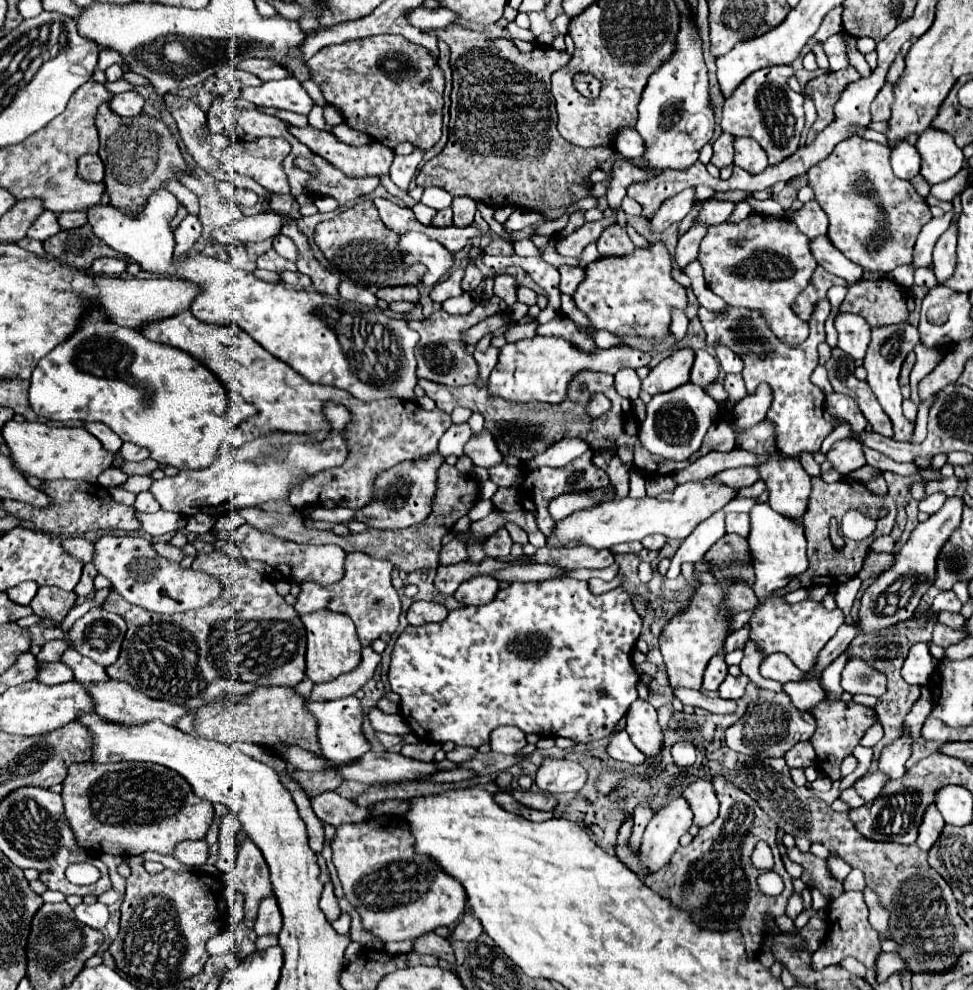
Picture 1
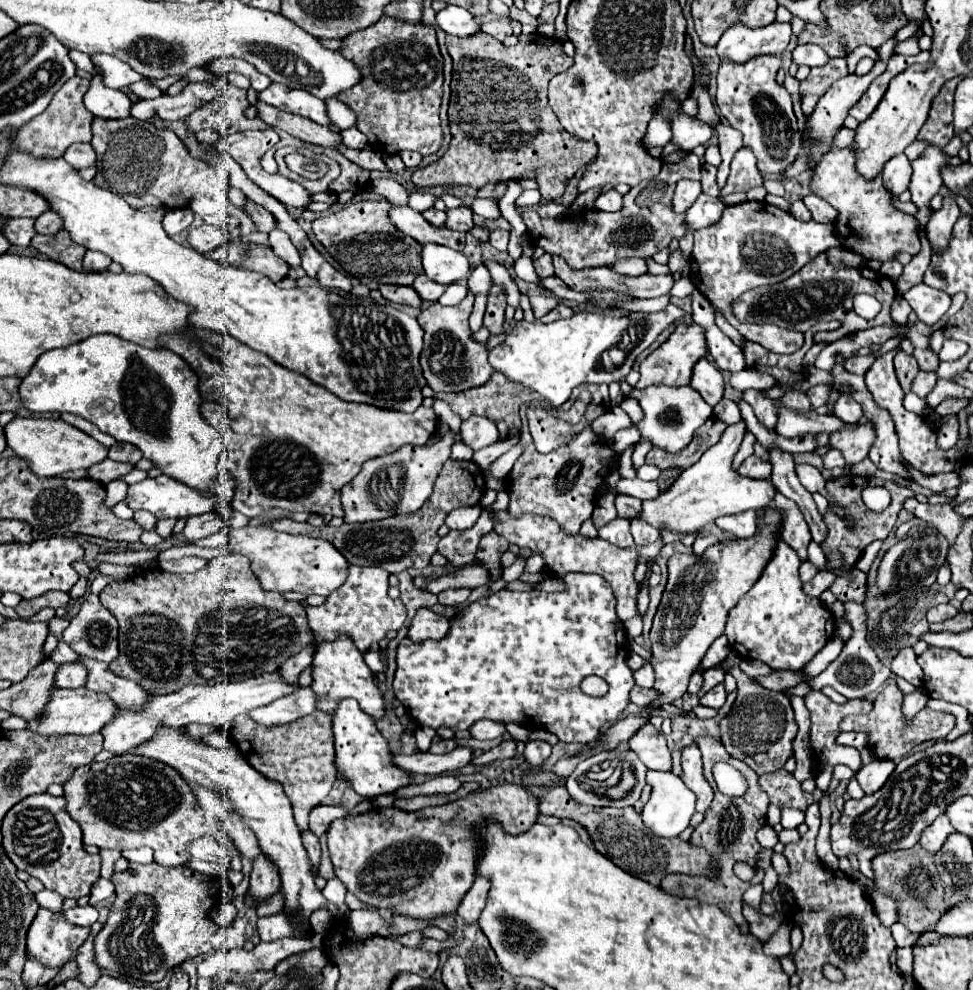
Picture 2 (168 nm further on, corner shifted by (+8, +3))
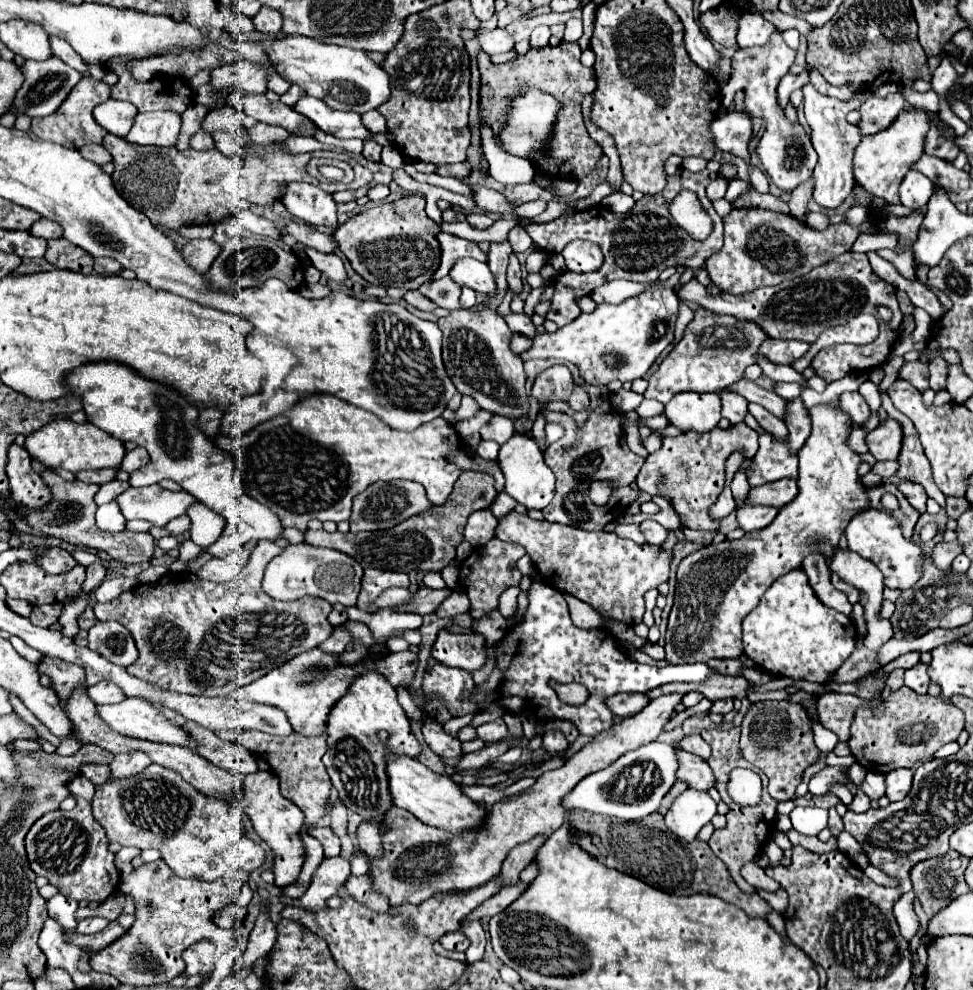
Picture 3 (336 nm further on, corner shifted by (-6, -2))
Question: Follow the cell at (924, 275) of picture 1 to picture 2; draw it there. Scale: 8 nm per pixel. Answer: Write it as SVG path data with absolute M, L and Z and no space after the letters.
M889 261L889 263L883 263L879 271L881 271L885 277L889 277L889 279L893 281L893 279L897 279L897 277L901 275L901 271L903 271L903 265L901 265L899 261Z

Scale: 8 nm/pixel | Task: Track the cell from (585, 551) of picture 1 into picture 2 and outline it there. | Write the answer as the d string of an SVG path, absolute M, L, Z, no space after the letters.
M495 511L495 527L493 531L499 533L503 539L509 543L515 543L519 547L529 547L531 551L541 551L545 555L545 565L547 569L563 577L569 571L581 571L581 573L597 573L609 583L615 583L613 591L617 597L617 615L627 621L631 617L637 617L637 595L639 595L639 585L635 583L635 565L637 565L637 551L635 549L619 549L615 545L605 543L601 537L587 539L583 535L565 535L559 525L549 519L549 517L539 517L539 515L523 515L519 519L513 519L507 511Z

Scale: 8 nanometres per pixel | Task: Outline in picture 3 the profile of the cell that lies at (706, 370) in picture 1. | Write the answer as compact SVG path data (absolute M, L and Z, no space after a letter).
M719 392L723 402L723 418L727 418L733 426L741 424L747 416L747 400L735 392Z

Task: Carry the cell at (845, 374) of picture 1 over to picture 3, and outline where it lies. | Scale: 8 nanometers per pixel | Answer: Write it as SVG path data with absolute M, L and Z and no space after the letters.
M883 394L881 400L883 400L883 408L887 410L887 414L891 418L899 420L903 424L903 432L905 432L903 434L903 448L901 448L901 454L899 454L901 468L899 468L897 476L921 484L927 490L929 498L933 498L935 502L939 502L941 508L945 508L945 494L933 482L931 466L929 466L929 460L927 460L927 456L921 448L921 442L919 442L919 436L917 436L917 430L915 430L913 422L907 416L903 416L899 410L893 408L887 394Z

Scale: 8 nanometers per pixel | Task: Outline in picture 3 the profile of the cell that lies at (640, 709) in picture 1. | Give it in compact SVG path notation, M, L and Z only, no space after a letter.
M677 750L677 758L679 758L679 770L677 770L679 780L689 782L689 786L695 790L715 788L717 778L705 760L699 760L699 756L683 750Z

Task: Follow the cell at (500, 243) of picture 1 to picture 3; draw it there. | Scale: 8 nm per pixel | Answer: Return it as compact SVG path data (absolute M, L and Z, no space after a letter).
M515 226L509 232L509 242L511 242L513 252L527 252L533 246L533 240L531 240L531 236L527 236L523 226Z

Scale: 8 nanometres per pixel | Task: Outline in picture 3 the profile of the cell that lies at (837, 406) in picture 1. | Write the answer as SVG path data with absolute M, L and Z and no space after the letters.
M843 392L839 396L839 402L841 402L843 410L853 418L855 424L863 424L871 414L867 402L863 400L863 396L859 392Z

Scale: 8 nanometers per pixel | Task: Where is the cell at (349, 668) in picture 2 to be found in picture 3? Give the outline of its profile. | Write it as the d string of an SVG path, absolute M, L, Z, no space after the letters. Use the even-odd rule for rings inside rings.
M367 670L351 684L347 696L333 706L327 724L327 752L323 756L323 764L341 802L363 820L383 818L389 808L393 808L387 784L389 754L417 758L421 754L421 744L411 734L411 724L397 700L395 688L391 688L379 672ZM381 730L389 732L387 742L377 736Z

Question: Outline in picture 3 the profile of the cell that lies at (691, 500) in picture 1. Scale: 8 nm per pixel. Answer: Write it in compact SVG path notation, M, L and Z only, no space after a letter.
M783 480L783 482L771 482L751 488L749 496L745 502L755 502L755 504L767 504L775 508L783 508L797 496L797 480Z

